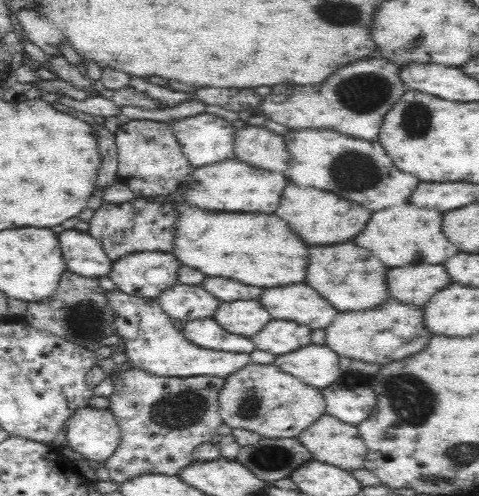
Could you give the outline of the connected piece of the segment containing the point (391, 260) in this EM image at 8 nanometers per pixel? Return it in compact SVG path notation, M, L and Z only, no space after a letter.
M412 205L388 207L370 217L364 231L354 239L358 247L372 251L386 267L402 265L440 265L458 249L442 235L442 213L436 209L418 209Z

